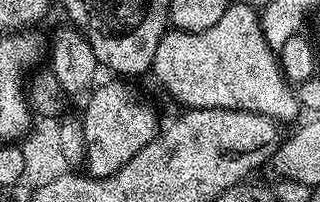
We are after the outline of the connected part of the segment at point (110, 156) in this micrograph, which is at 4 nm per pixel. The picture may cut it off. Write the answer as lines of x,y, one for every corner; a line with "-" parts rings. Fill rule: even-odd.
100,82
86,96
87,108
81,112
85,133
85,171
93,179
117,173
121,165
125,165
138,151
145,149
149,141
153,141
161,127
154,109
135,96
134,89
127,84
130,82
115,82
119,83

